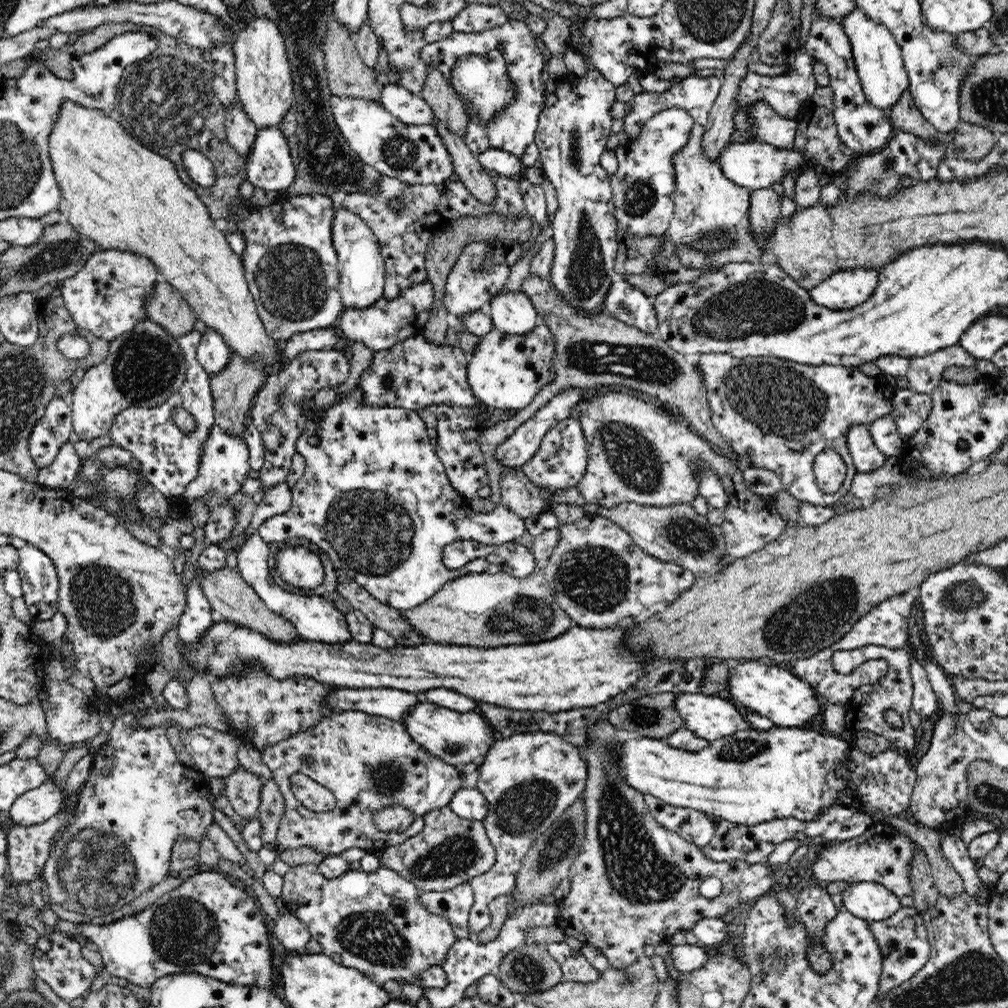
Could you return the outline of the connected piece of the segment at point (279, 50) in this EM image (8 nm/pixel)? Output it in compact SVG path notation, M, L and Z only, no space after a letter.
M266 15L253 17L233 40L237 98L245 114L250 116L258 130L282 124L282 118L290 110L293 95L293 71L284 37L278 26Z

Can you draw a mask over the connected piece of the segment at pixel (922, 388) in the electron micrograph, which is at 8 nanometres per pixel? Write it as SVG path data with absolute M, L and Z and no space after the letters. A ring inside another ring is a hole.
M959 344L922 357L908 358L906 376L909 388L922 394L931 394L942 380L942 374L951 366L974 367L976 358L970 356Z

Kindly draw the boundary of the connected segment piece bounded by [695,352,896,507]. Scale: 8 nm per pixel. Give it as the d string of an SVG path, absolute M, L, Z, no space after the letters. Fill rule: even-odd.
M714 352L702 353L695 359L705 384L705 393L716 423L715 429L720 433L720 437L724 437L730 443L738 462L744 467L774 471L780 477L783 488L799 502L828 507L836 504L849 492L857 473L846 442L849 426L852 423L870 425L877 418L893 412L893 396L896 387L888 383L885 374L871 377L853 366L834 366L833 364L814 366L774 356L736 358L731 354ZM826 448L837 452L847 466L845 479L840 488L832 494L820 488L813 471L814 458Z

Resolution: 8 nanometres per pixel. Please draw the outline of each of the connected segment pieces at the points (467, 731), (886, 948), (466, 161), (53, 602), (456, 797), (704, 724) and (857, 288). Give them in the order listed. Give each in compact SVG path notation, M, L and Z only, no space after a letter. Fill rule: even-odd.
M424 699L418 701L400 721L414 742L425 748L432 756L437 756L442 762L458 768L463 764L482 760L486 751L498 738L478 710L460 713Z
M915 906L901 907L890 918L878 922L868 921L868 925L882 951L882 978L880 978L876 996L881 999L889 990L906 982L928 962L930 945L923 916Z
M434 120L432 127L436 129L450 155L454 179L461 181L480 202L493 203L496 197L493 174L479 164L477 156L465 140L452 133L440 120Z
M37 547L18 549L18 573L26 607L34 620L43 621L59 610L59 578L52 560Z
M473 785L460 787L453 794L449 808L458 816L470 820L483 820L488 816L486 797Z
M675 693L673 706L685 727L710 743L750 728L742 710L724 695Z
M844 270L809 290L813 301L832 310L851 309L870 298L878 286L876 270Z

